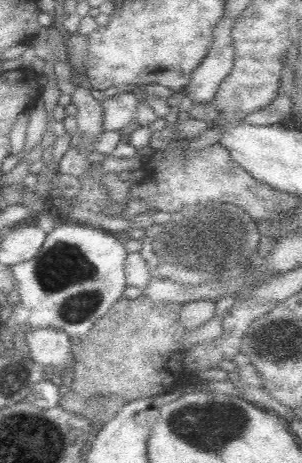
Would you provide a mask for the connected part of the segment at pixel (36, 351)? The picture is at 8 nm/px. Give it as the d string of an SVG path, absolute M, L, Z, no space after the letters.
M40 328L26 333L26 345L29 347L27 356L33 362L47 370L52 366L63 370L73 364L73 353L70 340L64 330Z

